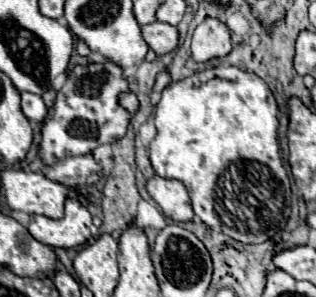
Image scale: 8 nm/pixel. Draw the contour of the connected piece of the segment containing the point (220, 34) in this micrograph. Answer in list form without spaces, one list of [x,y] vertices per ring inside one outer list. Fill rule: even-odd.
[[[204,19],[192,35],[192,57],[194,61],[210,61],[224,57],[232,49],[228,27],[218,19]]]

